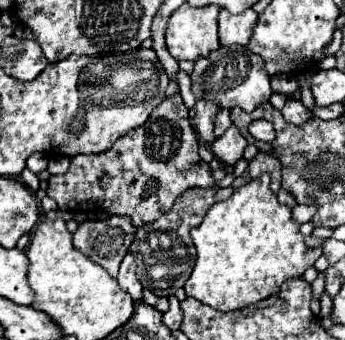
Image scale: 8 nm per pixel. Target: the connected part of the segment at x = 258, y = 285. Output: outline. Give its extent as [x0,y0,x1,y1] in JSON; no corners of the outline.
[184,173,322,311]

